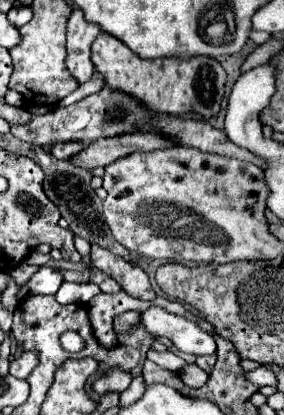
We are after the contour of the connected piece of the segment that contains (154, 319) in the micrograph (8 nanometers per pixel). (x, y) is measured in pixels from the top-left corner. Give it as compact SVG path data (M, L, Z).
M148 308L142 314L142 326L156 336L170 338L182 352L194 356L216 354L216 342L208 332L204 332L196 322L170 314L162 308Z

